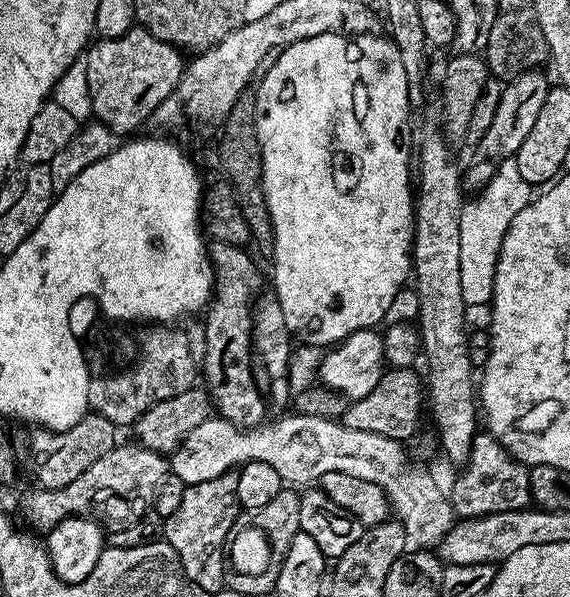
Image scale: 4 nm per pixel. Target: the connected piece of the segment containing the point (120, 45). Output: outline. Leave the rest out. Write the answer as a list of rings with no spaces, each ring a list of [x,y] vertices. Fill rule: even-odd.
[[[135,27],[133,29],[129,29],[129,31],[125,33],[122,37],[102,39],[99,40],[97,43],[99,45],[91,44],[89,46],[88,52],[85,54],[84,57],[86,63],[86,74],[88,75],[88,91],[90,92],[92,107],[94,108],[93,116],[97,118],[97,120],[101,121],[103,125],[107,125],[107,127],[110,128],[110,130],[112,130],[116,135],[122,135],[122,133],[130,132],[130,134],[133,134],[135,131],[138,131],[133,131],[133,129],[140,128],[141,125],[145,123],[145,121],[149,122],[154,116],[156,107],[160,107],[160,103],[164,103],[164,99],[168,99],[168,95],[172,95],[172,91],[180,83],[180,79],[182,78],[184,72],[184,60],[182,61],[181,55],[178,54],[172,46],[170,46],[173,44],[171,44],[169,40],[157,37],[156,35],[152,35],[150,32],[147,31],[145,27]]]

